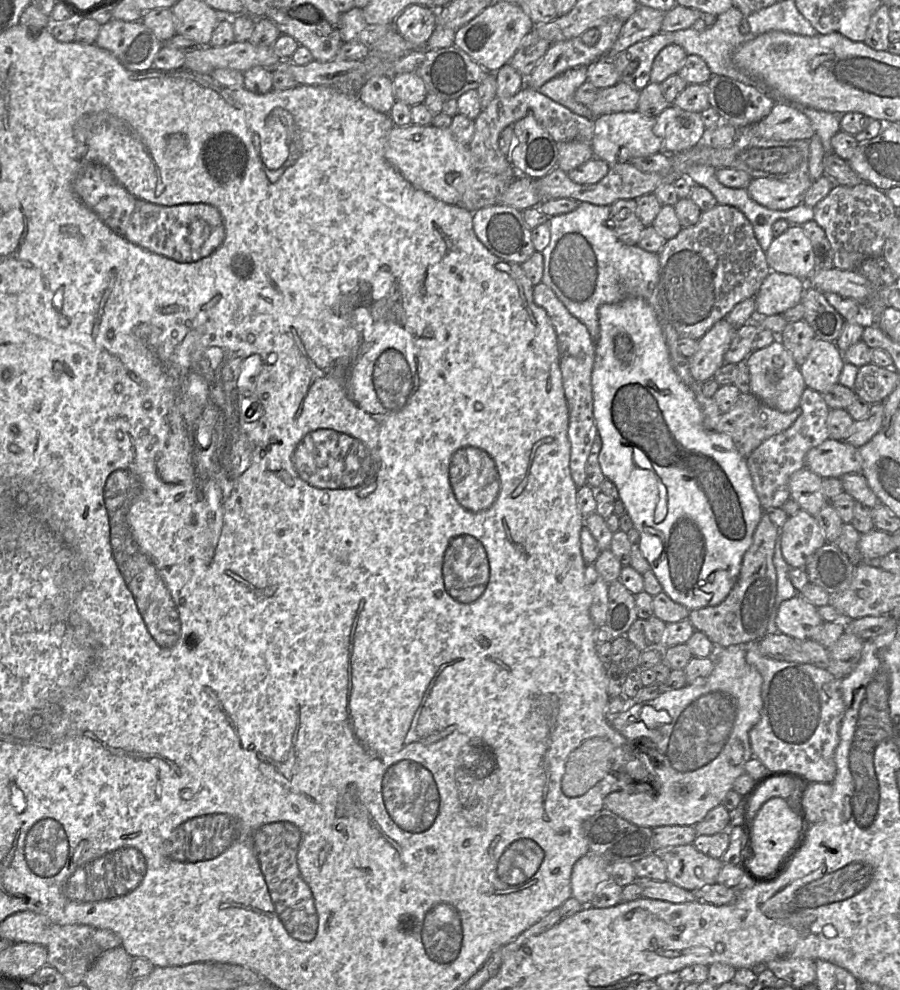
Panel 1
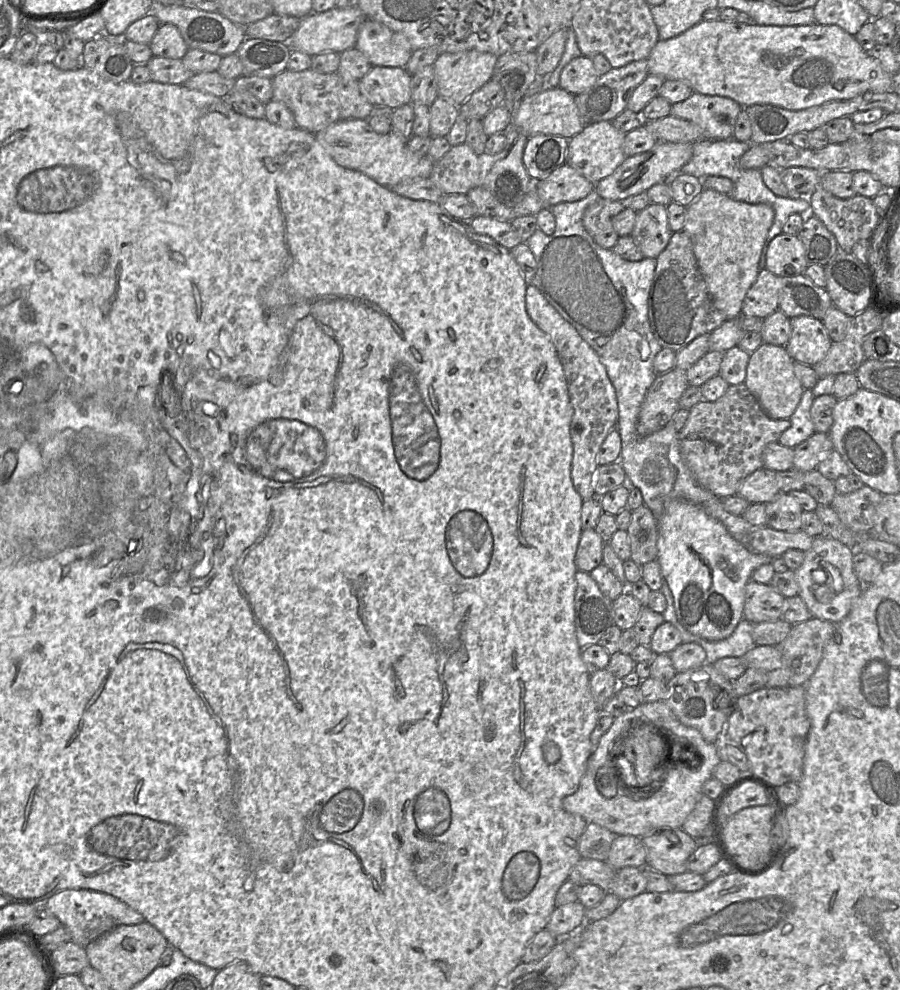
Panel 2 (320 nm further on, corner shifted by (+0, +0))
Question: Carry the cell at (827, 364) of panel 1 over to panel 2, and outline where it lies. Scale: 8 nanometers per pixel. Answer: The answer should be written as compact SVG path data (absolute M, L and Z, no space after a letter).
M804 315L789 319L791 336L785 348L791 358L809 366L822 361L832 345L822 321Z

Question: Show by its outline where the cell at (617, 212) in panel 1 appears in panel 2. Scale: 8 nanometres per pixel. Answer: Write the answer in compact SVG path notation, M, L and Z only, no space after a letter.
M601 197L586 208L583 226L599 246L611 249L618 241L619 235L613 228L612 220L623 209L623 202Z

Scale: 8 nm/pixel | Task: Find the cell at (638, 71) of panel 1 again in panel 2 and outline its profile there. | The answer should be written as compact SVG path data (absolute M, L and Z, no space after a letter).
M642 59L599 76L590 89L575 95L582 118L587 124L614 120L627 109L631 95L648 74L648 61Z

